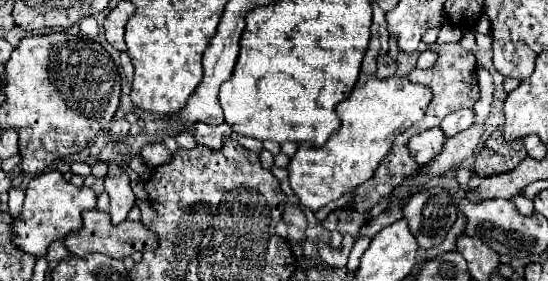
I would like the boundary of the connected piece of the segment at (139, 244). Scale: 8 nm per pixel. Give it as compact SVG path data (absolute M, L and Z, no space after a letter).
M91 209L91 211L85 211L85 215L83 215L83 229L67 235L63 239L63 245L69 253L73 253L77 257L85 257L87 253L97 251L97 253L103 253L113 259L125 259L125 257L131 257L135 251L157 249L157 237L143 223L135 223L135 221L127 219L121 225L111 225L107 213L103 213L99 209Z

